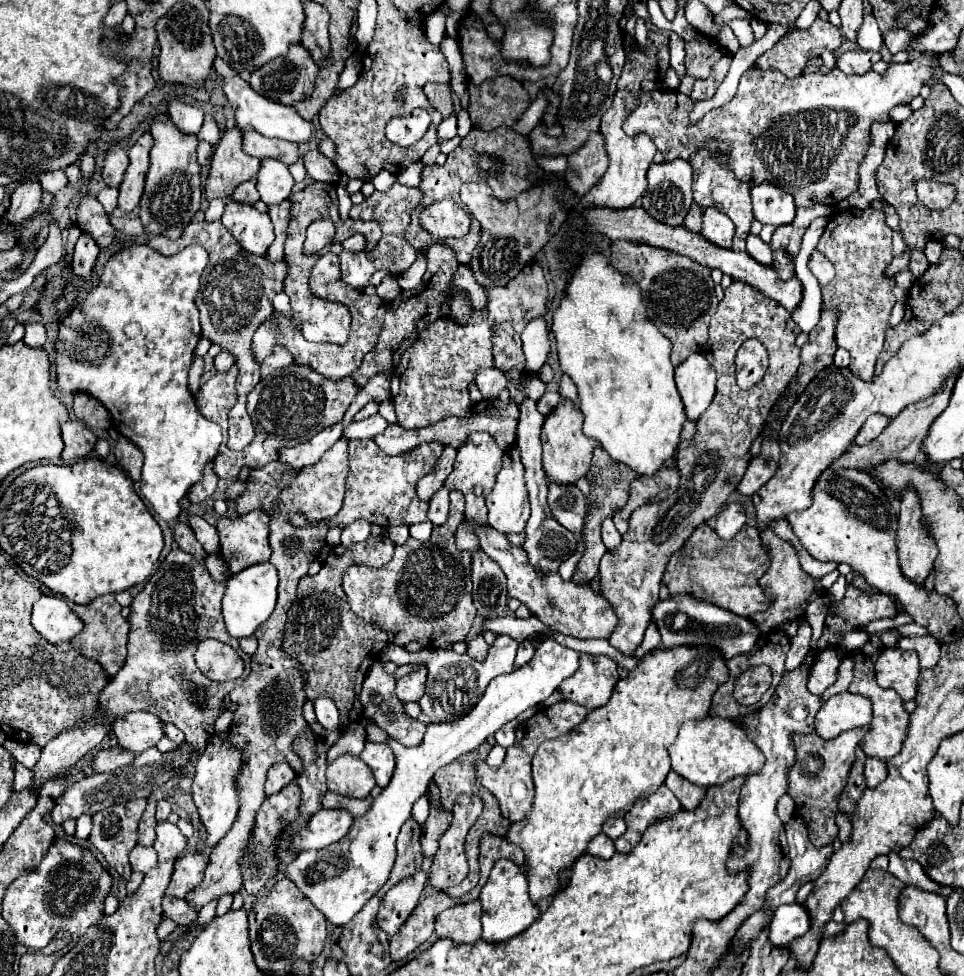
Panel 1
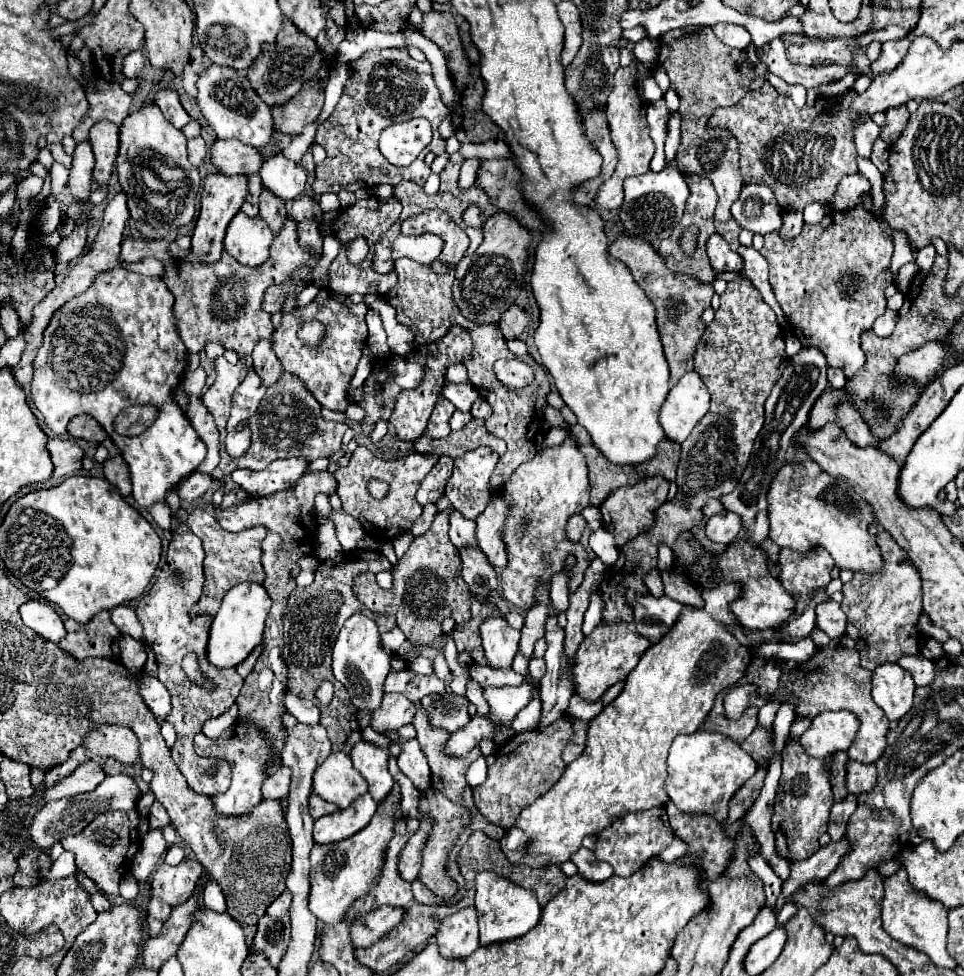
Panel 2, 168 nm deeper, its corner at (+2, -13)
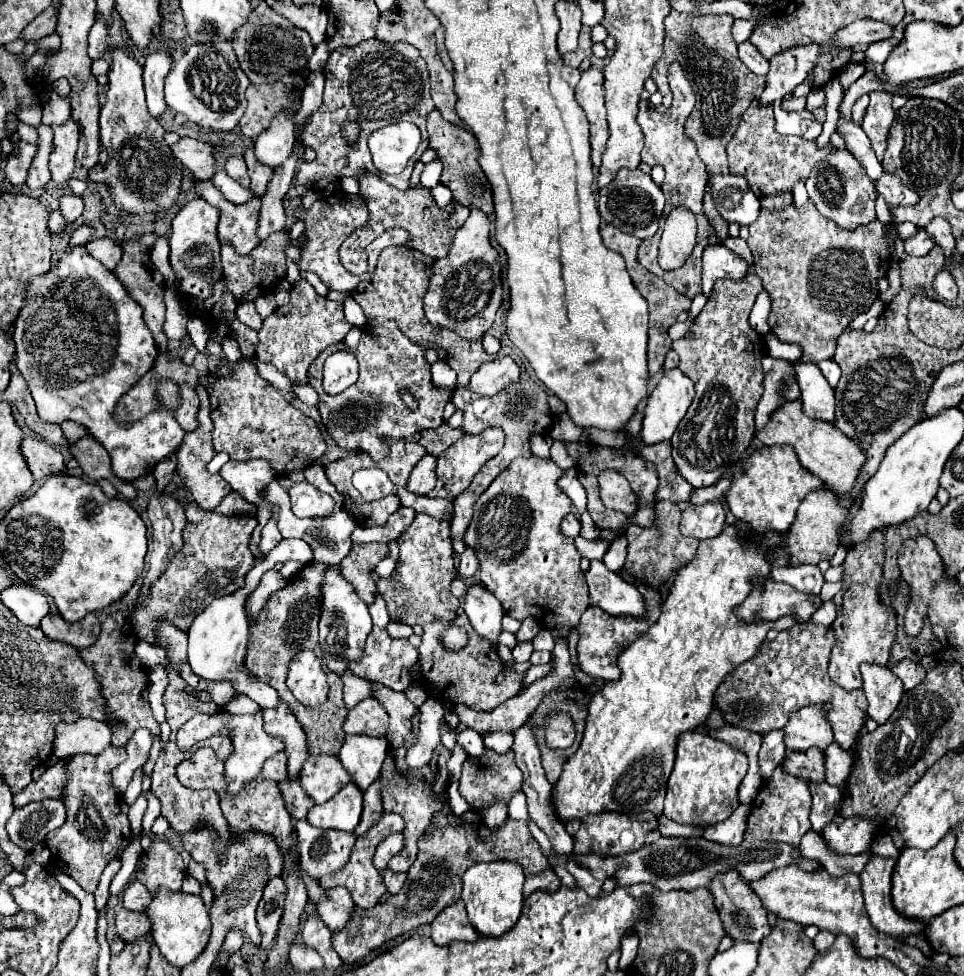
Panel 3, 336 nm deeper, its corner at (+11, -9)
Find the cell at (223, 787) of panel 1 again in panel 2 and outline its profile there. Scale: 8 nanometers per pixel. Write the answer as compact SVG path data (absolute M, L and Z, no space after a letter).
M234 723L218 739L208 739L204 733L198 733L198 737L194 737L194 747L196 747L196 753L200 757L210 757L210 759L232 763L232 783L230 783L228 791L210 797L210 801L214 805L214 811L218 815L240 817L240 815L250 813L262 801L260 787L270 773L270 769L266 769L264 765L266 763L276 763L278 765L278 761L272 759L270 741L264 737L264 733L258 733L254 723Z

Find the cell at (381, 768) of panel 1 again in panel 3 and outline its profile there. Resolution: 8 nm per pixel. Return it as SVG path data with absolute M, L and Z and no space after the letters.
M347 735L339 751L339 761L349 771L351 781L365 791L379 777L387 749L389 743L383 737Z

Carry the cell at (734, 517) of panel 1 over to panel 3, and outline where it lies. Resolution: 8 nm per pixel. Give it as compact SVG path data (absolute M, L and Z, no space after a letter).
M709 501L703 505L687 505L681 513L679 529L685 537L713 539L725 527L725 507L721 501Z

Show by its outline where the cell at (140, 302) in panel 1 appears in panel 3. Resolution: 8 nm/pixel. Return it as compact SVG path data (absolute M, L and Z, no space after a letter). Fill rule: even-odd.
M75 247L63 251L57 263L45 275L29 279L25 303L21 305L19 315L13 323L13 341L17 347L15 365L29 385L29 391L37 405L37 415L47 423L61 425L63 421L71 419L87 427L89 435L97 443L101 443L109 453L113 473L125 481L133 481L145 473L151 473L163 457L179 449L185 435L173 417L171 421L159 421L155 419L157 415L151 415L151 419L147 415L129 425L117 423L113 419L113 409L121 395L127 393L133 387L133 383L137 383L141 373L147 373L153 367L153 361L159 353L153 337L149 339L149 331L137 329L137 317L141 317L141 313L141 307L129 297L119 279L97 259L93 259L85 247ZM117 317L129 317L135 321L121 323L129 325L129 331L119 331L117 335L111 335L111 321Z

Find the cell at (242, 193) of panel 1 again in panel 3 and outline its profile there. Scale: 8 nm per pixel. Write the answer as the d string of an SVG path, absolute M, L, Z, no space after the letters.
M233 155L227 159L225 163L225 171L229 177L233 177L237 183L241 183L243 187L249 187L249 175L247 175L247 165L243 155Z

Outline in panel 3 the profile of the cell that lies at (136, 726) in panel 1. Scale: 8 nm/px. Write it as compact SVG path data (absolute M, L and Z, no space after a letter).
M79 719L75 723L57 723L53 739L53 755L59 759L75 753L101 753L111 741L111 729L105 721Z

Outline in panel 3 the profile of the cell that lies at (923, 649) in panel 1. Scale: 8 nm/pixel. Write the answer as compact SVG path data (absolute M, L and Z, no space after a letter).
M903 659L901 663L897 663L891 671L893 671L897 677L901 677L905 691L913 689L915 685L919 685L919 683L925 679L925 669L921 667L921 663L913 663L913 661L909 661L909 659Z

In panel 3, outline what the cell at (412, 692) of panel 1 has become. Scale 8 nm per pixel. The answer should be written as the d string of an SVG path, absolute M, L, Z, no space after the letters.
M367 697L361 703L357 703L353 709L349 709L347 719L343 723L343 731L347 735L381 737L387 731L387 721L389 717L385 717L385 709L381 709L377 701Z

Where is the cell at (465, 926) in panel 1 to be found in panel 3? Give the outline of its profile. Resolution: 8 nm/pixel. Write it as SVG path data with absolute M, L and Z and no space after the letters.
M457 901L443 909L439 917L431 923L431 939L437 945L449 945L453 941L467 941L473 943L481 935L479 931L469 923L465 903Z

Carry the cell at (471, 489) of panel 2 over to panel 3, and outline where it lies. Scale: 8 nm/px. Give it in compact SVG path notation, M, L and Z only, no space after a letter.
M489 427L477 435L463 435L461 439L457 439L447 451L443 451L437 457L437 477L445 483L445 491L451 497L457 497L459 493L463 493L469 487L469 481L473 479L473 475L481 469L481 465L485 465L485 461L497 455L501 447L503 447L503 429L501 427Z

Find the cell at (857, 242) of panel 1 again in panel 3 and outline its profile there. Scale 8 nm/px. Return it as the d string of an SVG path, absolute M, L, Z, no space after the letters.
M807 201L803 207L795 207L793 203L781 211L761 209L757 221L749 227L751 235L747 239L753 253L753 271L763 281L763 289L771 297L771 313L769 327L779 337L779 341L799 343L803 347L805 363L819 363L823 359L833 357L833 349L841 331L857 317L865 313L879 295L877 281L885 277L891 265L891 251L885 243L883 225L873 221L865 225L865 229L855 229L853 233L845 233L837 229L831 221L825 221L813 203Z

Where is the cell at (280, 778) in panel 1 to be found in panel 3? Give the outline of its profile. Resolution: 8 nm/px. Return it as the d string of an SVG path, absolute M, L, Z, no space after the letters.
M277 753L271 759L267 759L265 765L263 765L261 775L263 777L269 777L273 781L287 779L287 755L285 753Z

